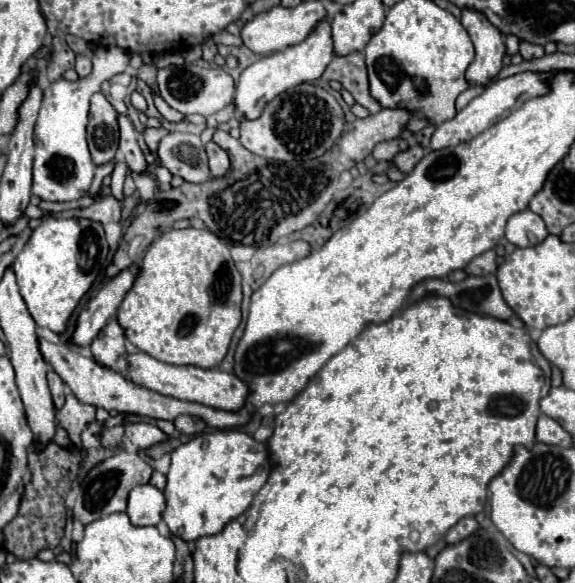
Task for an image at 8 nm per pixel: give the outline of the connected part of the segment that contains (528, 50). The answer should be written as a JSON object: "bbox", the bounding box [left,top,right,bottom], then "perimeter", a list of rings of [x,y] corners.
{"bbox":[520,43,544,61],"perimeter":[[[520,43],[520,55],[524,57],[524,61],[530,61],[530,59],[540,59],[544,57],[544,47],[540,45],[534,45],[534,43]]]}

